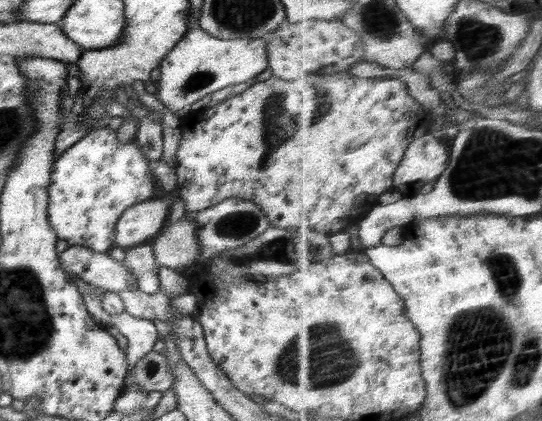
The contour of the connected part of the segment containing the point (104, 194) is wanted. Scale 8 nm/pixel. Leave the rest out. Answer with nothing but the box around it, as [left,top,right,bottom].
[48,124,158,253]

